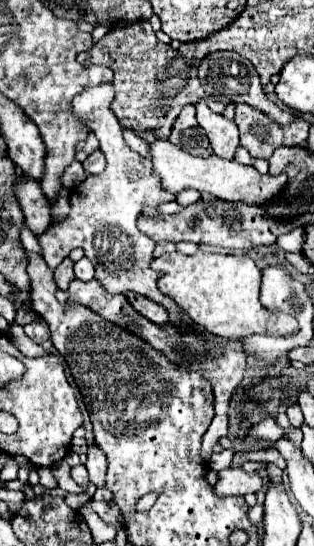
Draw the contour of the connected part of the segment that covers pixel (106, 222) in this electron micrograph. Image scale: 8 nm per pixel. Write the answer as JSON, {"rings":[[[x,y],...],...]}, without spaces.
{"rings":[[[98,85],[84,89],[78,93],[72,101],[73,111],[81,120],[81,123],[88,125],[94,135],[100,141],[100,149],[106,155],[106,169],[100,175],[88,175],[84,183],[80,183],[76,189],[72,189],[70,195],[70,213],[64,219],[64,223],[52,225],[42,237],[40,245],[44,251],[44,261],[48,267],[54,271],[68,255],[72,249],[82,247],[86,257],[94,263],[96,275],[94,279],[108,291],[108,293],[122,293],[126,295],[128,291],[142,295],[146,299],[152,299],[160,303],[170,317],[170,323],[178,329],[192,329],[194,323],[172,299],[160,293],[156,279],[160,277],[150,263],[154,261],[154,241],[146,237],[138,227],[136,227],[136,217],[142,213],[142,207],[152,205],[158,207],[160,203],[174,201],[176,195],[170,191],[164,191],[160,187],[160,179],[156,179],[156,173],[152,171],[152,161],[144,159],[142,155],[134,153],[124,137],[122,137],[122,127],[116,119],[116,115],[110,111],[114,99],[114,87],[108,85]]]}

